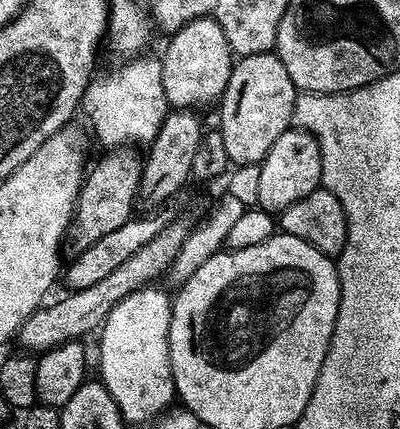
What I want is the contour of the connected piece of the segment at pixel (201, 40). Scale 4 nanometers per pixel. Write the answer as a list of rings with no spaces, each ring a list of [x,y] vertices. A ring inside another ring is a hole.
[[[200,17],[191,23],[187,23],[182,29],[172,34],[165,45],[165,54],[160,54],[162,65],[163,90],[166,99],[169,100],[173,109],[192,109],[201,111],[204,105],[216,106],[225,93],[227,83],[231,79],[231,71],[235,64],[233,48],[227,43],[227,35],[223,35],[223,27],[214,17]]]

